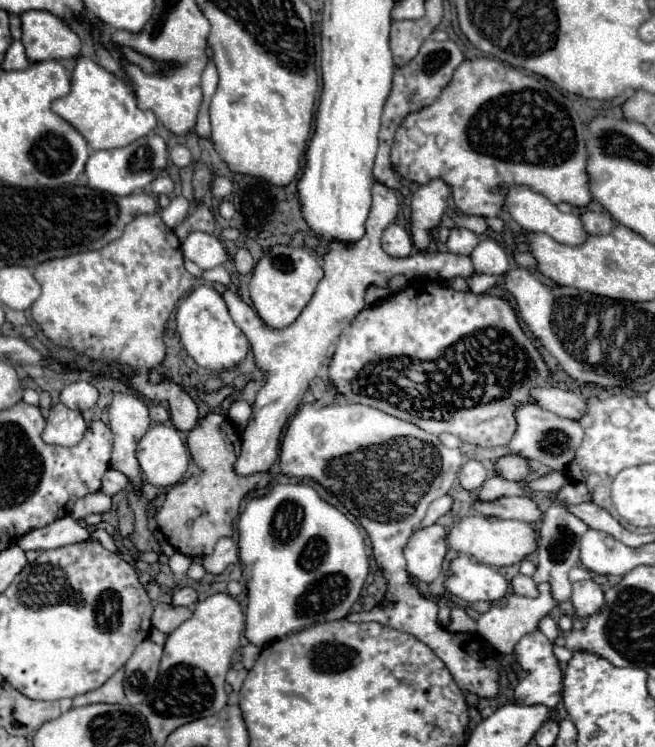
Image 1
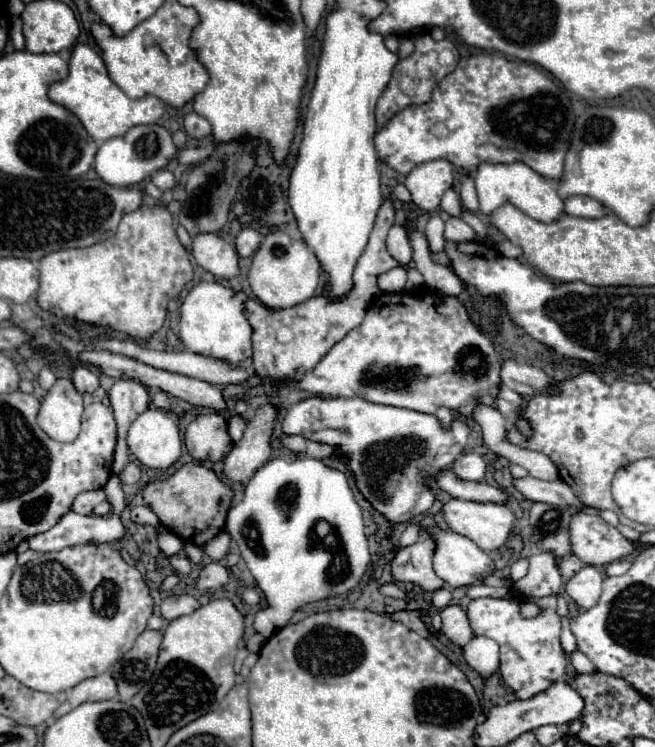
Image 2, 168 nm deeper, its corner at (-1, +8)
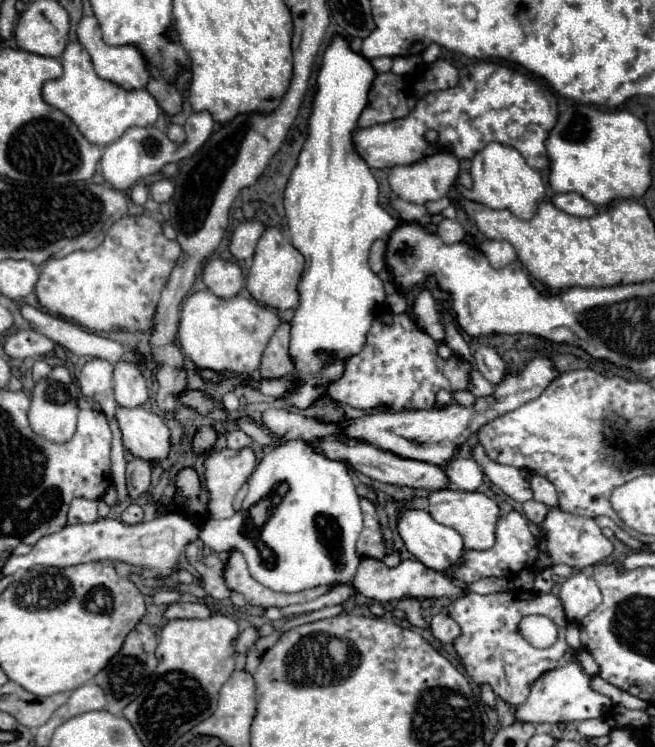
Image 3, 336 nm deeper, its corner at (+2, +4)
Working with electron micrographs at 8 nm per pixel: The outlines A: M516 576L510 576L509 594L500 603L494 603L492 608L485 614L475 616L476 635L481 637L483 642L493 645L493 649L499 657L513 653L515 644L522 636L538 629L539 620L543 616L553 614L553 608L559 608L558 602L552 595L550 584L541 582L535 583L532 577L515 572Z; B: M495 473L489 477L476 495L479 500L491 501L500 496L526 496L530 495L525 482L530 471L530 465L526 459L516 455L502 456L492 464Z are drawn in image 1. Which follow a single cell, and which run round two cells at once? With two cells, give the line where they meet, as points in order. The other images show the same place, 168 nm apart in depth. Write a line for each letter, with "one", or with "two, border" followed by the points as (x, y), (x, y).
A: two, border (536, 583), (536, 594), (534, 596), (510, 592)
B: two, border (494, 473), (500, 474), (507, 479), (524, 483)

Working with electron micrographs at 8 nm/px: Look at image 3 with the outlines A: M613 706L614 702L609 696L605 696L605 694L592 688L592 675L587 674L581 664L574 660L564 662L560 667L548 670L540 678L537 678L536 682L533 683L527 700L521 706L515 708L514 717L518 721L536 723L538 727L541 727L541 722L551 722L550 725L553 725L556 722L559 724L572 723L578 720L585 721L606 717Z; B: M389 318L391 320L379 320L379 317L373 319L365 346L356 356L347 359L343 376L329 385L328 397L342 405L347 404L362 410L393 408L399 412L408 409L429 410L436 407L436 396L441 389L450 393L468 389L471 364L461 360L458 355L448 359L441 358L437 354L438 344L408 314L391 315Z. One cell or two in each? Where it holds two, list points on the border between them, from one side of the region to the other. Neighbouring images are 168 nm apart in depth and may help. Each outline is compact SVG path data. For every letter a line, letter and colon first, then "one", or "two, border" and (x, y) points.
A: one
B: one

